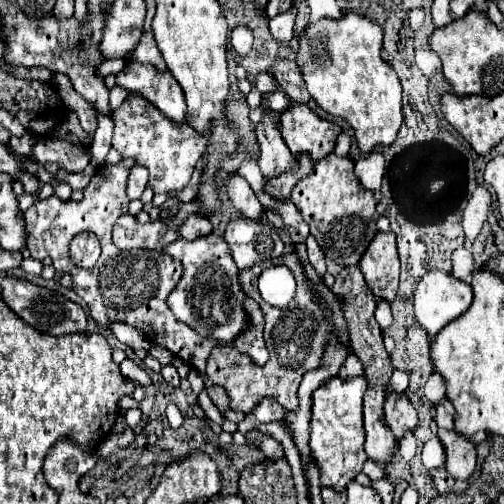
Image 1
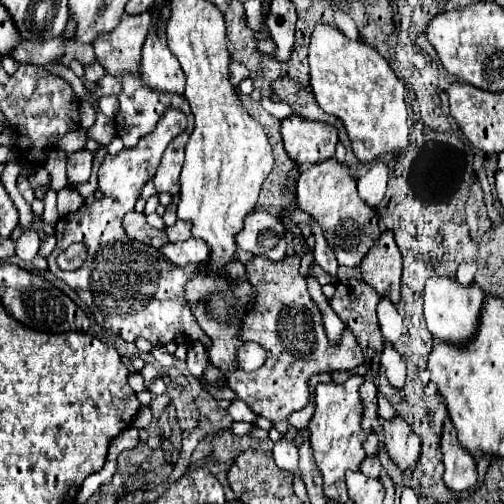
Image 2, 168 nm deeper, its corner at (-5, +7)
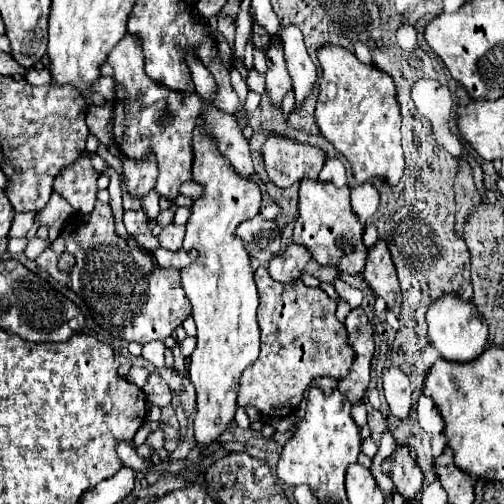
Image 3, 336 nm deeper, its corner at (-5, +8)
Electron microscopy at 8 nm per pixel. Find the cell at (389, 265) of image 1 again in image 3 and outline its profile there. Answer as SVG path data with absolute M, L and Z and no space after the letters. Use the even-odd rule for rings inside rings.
M377 242L369 250L369 258L363 270L363 278L369 284L369 288L381 296L387 302L387 308L395 314L399 314L401 308L401 288L395 274L395 266L391 260L391 254L383 242Z

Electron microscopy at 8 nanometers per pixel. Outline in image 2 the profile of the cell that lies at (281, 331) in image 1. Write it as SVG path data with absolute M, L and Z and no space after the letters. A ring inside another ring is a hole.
M255 255L247 263L247 279L257 289L257 307L243 321L239 339L245 343L259 343L267 359L253 371L245 373L235 369L227 377L227 387L235 391L237 399L243 399L255 415L269 421L283 421L289 413L307 405L307 377L327 371L347 371L361 365L361 349L355 336L346 328L341 343L331 347L323 329L321 313L315 301L307 293L305 277L299 273L299 257L287 255L283 261L271 261L264 255Z

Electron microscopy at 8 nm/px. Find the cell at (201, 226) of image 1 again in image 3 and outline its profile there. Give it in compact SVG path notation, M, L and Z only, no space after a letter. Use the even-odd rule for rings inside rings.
M167 226L161 230L161 234L157 236L159 238L159 244L165 248L165 250L179 250L181 248L181 242L183 242L183 236L185 236L185 226Z

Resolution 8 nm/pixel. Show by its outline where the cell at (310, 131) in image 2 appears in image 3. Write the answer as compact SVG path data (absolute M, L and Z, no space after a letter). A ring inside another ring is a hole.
M269 136L261 154L269 180L279 188L289 188L303 178L317 180L325 164L325 154L319 148L279 136Z

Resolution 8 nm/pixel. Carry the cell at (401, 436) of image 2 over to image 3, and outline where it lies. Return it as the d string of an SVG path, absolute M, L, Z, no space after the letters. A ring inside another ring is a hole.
M397 448L385 462L383 472L393 480L395 492L399 492L407 502L415 502L417 494L421 492L423 474L415 460L409 454L409 448Z

